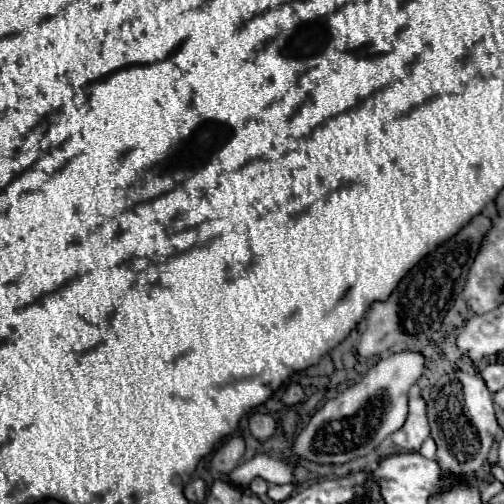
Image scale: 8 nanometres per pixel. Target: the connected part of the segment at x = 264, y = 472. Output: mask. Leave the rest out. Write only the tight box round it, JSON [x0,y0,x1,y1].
[230,454,294,486]

